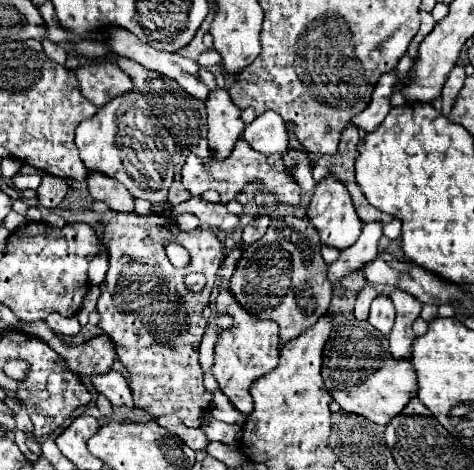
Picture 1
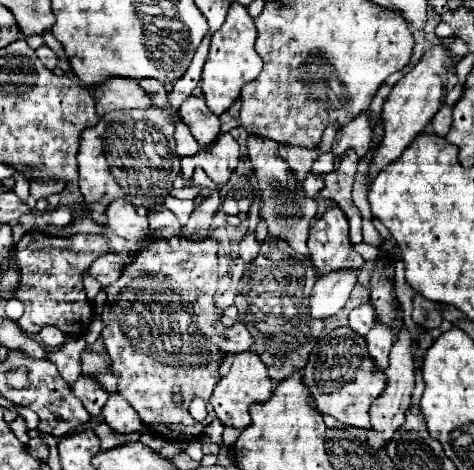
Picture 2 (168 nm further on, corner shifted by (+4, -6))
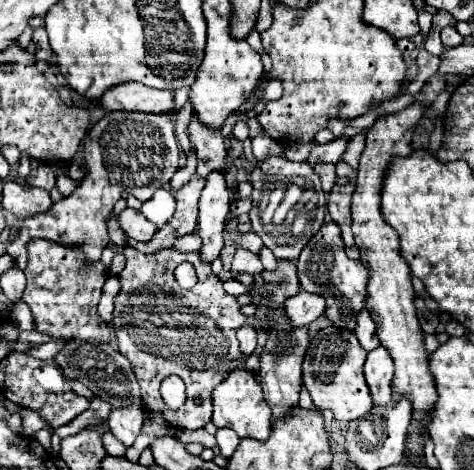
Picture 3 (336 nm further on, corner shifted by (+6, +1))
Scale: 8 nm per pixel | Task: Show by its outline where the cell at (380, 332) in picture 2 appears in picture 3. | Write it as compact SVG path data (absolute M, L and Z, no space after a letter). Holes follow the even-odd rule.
M385 346L367 354L365 378L371 390L373 406L385 406L391 402L391 380L393 380L393 360Z

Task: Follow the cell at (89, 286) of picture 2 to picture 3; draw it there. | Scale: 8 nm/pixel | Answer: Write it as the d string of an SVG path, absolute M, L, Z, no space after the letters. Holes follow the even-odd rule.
M109 112L105 114L103 120L99 120L91 132L87 134L87 142L83 148L85 154L85 164L87 164L87 176L83 178L83 182L77 186L77 190L55 202L53 204L53 212L49 212L49 216L29 216L23 220L23 226L19 230L19 234L7 244L7 254L15 260L15 266L19 270L25 270L29 254L27 254L27 242L31 238L45 238L63 246L71 246L71 248L81 248L89 260L99 260L101 252L105 246L109 246L109 234L107 234L107 218L111 218L113 214L113 206L115 202L123 196L123 194L131 194L141 202L147 202L153 198L155 190L165 186L165 180L171 180L173 174L179 168L179 146L177 146L177 138L175 138L175 130L173 130L173 114L169 116L151 116L151 114L129 114L129 112Z

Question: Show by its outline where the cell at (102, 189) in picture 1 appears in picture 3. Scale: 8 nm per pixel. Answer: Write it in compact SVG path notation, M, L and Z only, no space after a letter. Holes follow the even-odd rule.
M125 208L119 214L119 224L125 230L125 234L137 242L149 242L153 238L153 234L157 232L155 224L149 222L141 212L137 212L133 208Z

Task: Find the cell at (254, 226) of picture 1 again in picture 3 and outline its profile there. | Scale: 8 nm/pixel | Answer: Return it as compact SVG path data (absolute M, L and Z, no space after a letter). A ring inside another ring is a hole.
M237 248L237 254L235 254L233 264L231 264L231 272L233 274L251 274L251 276L257 276L263 270L265 268L263 268L261 260L253 252L249 252L245 248Z

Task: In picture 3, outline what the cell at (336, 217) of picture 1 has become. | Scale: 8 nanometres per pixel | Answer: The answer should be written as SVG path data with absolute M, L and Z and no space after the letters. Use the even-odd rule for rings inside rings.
M325 224L303 248L297 262L297 278L301 290L319 294L325 298L325 316L333 322L333 326L341 330L355 332L355 318L367 306L367 268L359 260L351 260L345 254L345 244L341 240L341 230L337 224Z

